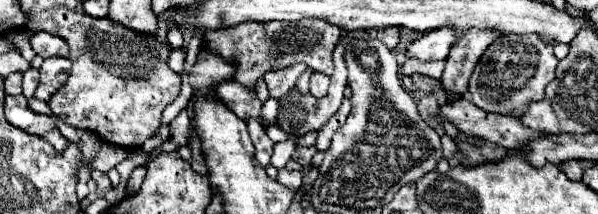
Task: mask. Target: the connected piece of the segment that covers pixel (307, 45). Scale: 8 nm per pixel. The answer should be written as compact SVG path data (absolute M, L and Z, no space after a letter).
M310 19L294 21L294 23L272 21L268 25L240 23L228 29L218 29L214 33L204 33L202 47L222 55L224 59L234 61L238 65L234 81L254 89L256 81L268 69L284 69L296 61L302 61L314 71L320 71L330 77L334 73L332 53L334 53L334 47L340 43L340 35L342 35L342 29L336 29L336 25L328 25L326 21L310 21Z

